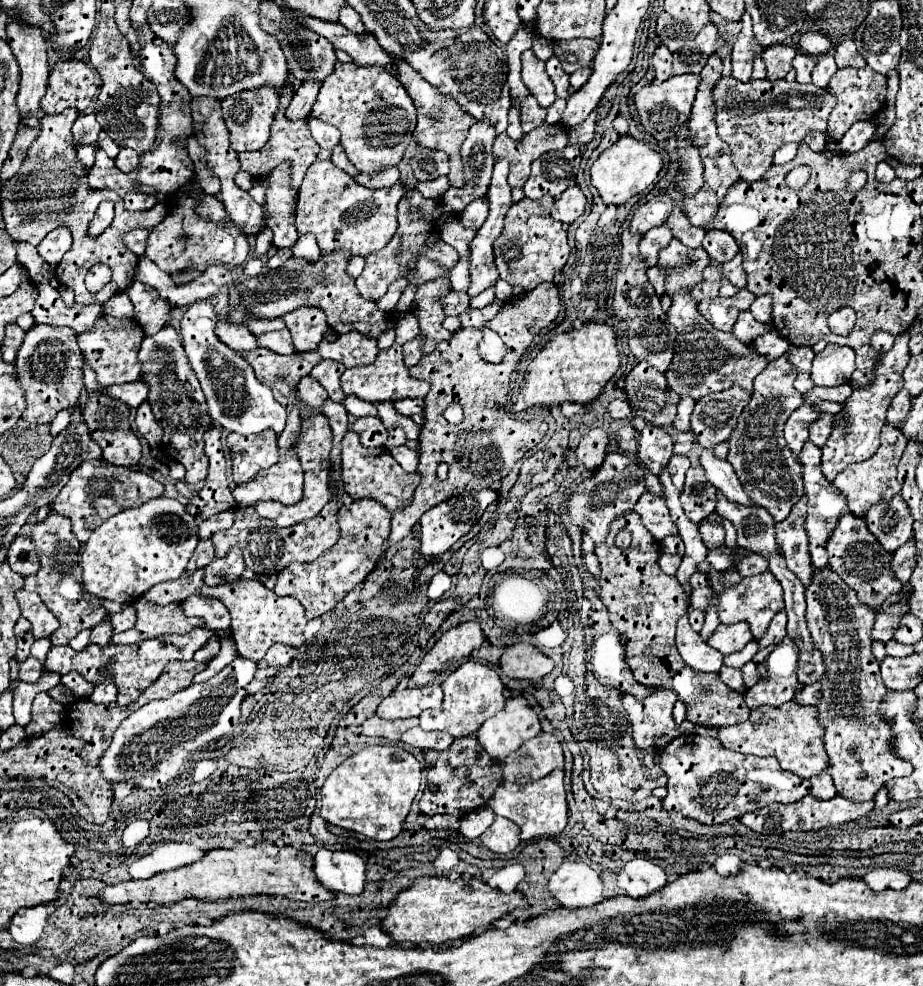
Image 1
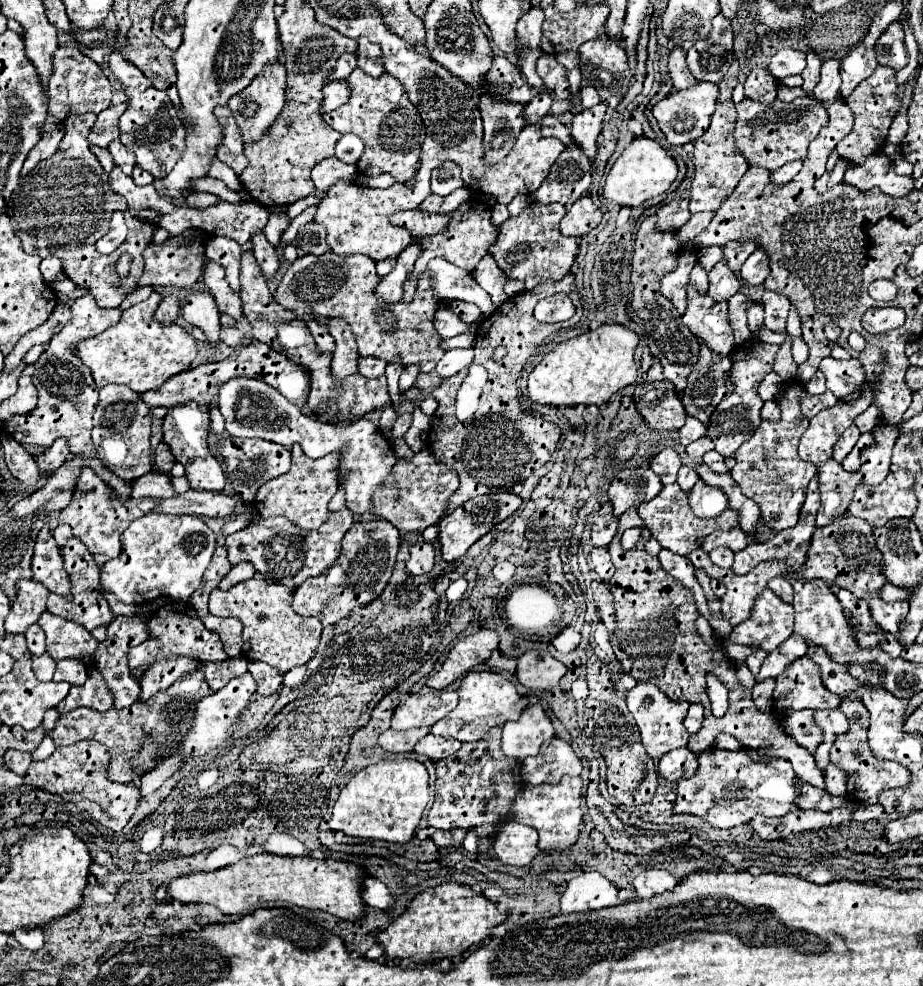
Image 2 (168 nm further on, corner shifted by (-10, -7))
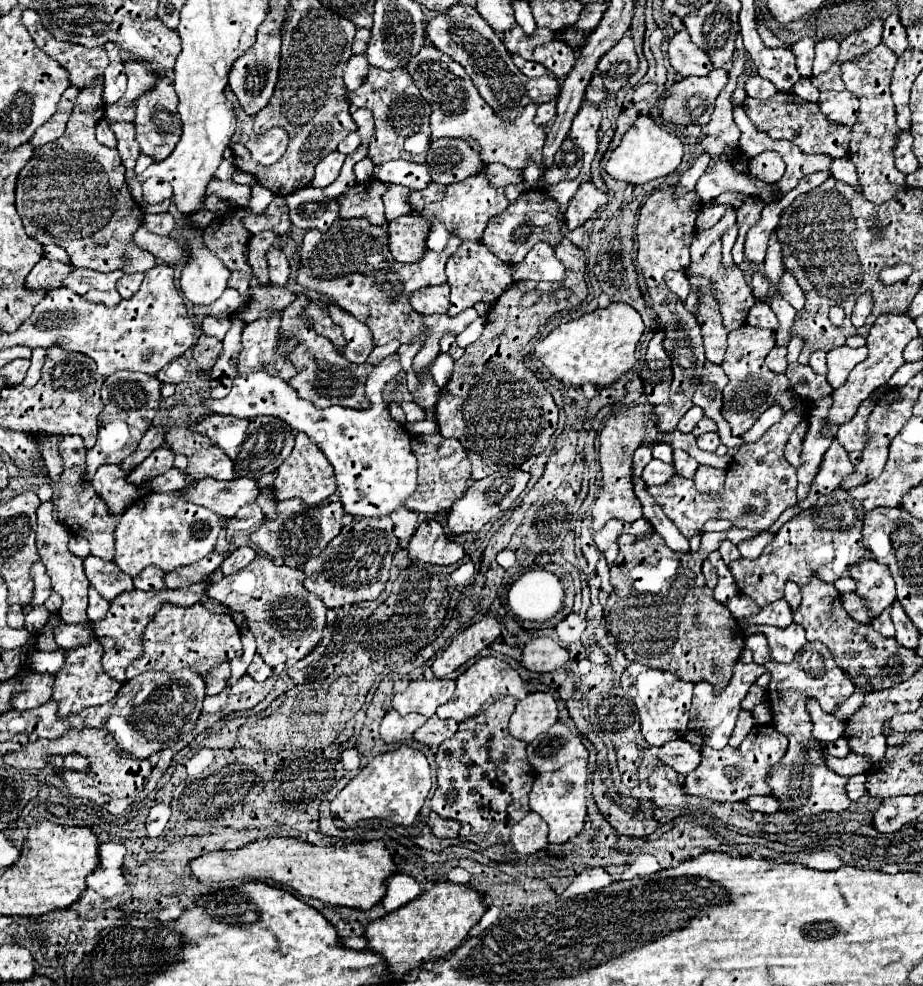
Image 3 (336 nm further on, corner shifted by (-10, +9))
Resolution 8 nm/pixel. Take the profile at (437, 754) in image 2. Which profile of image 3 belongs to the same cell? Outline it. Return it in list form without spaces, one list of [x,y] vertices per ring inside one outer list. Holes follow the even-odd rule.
[[[434,714],[432,718],[428,718],[428,722],[426,722],[422,728],[418,728],[418,730],[414,732],[414,740],[422,742],[422,744],[426,744],[426,746],[430,746],[430,748],[436,748],[436,746],[440,746],[444,740],[452,738],[456,730],[458,730],[458,722],[456,722],[456,720],[450,720],[450,718],[442,720],[442,718],[438,718],[438,716]]]

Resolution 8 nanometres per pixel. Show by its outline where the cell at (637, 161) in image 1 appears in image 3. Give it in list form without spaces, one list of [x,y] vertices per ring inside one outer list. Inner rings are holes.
[[[638,116],[632,124],[632,128],[624,134],[620,146],[610,154],[608,164],[606,164],[606,172],[616,178],[616,180],[624,180],[630,184],[644,184],[650,182],[654,178],[662,178],[672,174],[678,164],[682,162],[682,142],[680,138],[676,138],[670,132],[664,132],[650,116]]]

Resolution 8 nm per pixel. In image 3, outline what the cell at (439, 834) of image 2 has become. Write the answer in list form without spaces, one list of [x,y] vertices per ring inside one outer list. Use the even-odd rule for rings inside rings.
[[[440,816],[430,818],[430,828],[436,838],[456,838],[460,824],[456,820],[444,820]]]

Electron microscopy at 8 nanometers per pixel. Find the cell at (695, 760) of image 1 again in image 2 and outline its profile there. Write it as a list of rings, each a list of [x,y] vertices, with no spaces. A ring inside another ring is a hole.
[[[708,748],[698,754],[698,772],[686,780],[676,782],[676,814],[694,814],[704,818],[714,828],[734,828],[748,824],[756,814],[784,816],[794,808],[800,786],[796,772],[788,760],[774,758],[754,762],[746,752],[726,752]]]

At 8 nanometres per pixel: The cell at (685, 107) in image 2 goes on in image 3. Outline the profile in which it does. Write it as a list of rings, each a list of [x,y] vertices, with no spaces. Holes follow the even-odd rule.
[[[712,70],[706,76],[688,76],[670,86],[662,118],[672,124],[708,124],[714,102],[728,82],[726,70]]]

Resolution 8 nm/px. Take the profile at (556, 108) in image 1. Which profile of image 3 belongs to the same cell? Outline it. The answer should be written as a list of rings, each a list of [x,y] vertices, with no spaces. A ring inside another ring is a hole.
[[[514,54],[514,64],[522,70],[522,74],[526,74],[528,78],[538,78],[538,76],[544,76],[544,74],[550,74],[542,64],[538,62],[530,62],[530,60],[524,60],[522,56]]]

